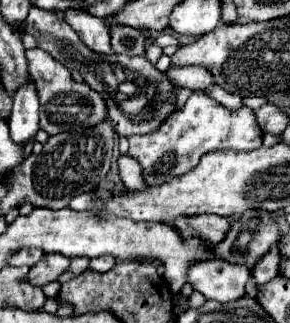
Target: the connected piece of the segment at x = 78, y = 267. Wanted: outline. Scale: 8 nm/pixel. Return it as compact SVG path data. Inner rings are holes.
M83 256L71 258L71 264L69 264L67 272L63 272L63 276L59 276L59 280L57 280L57 282L59 282L59 284L63 284L63 282L67 282L67 280L71 280L71 278L79 276L79 274L83 274L87 268L89 268L89 258L83 258Z

